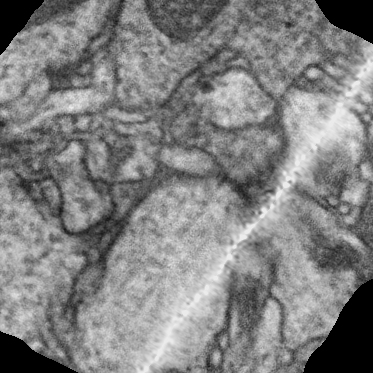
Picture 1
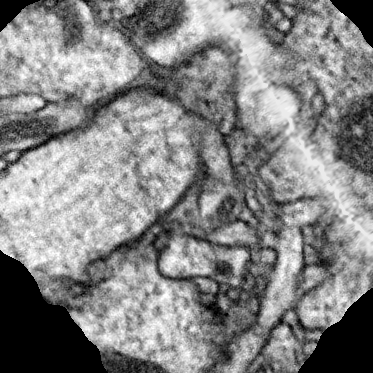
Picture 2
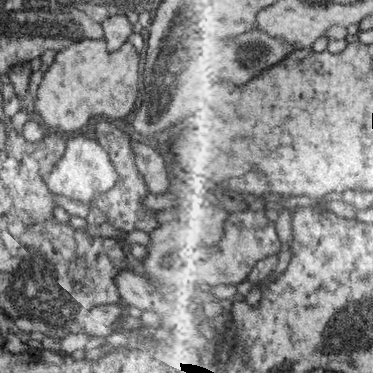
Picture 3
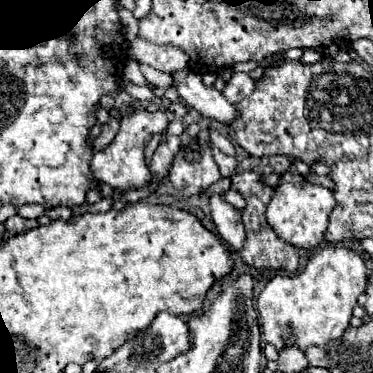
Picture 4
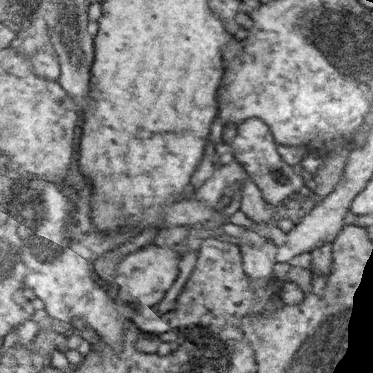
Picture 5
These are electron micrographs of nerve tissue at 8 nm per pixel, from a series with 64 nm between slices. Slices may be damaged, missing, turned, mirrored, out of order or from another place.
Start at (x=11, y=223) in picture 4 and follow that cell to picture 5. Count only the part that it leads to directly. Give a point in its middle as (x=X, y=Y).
(x=226, y=7)

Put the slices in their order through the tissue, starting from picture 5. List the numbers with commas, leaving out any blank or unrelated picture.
5, 2, 1, 4, 3

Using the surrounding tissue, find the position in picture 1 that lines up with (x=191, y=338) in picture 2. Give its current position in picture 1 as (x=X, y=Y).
(x=0, y=214)

